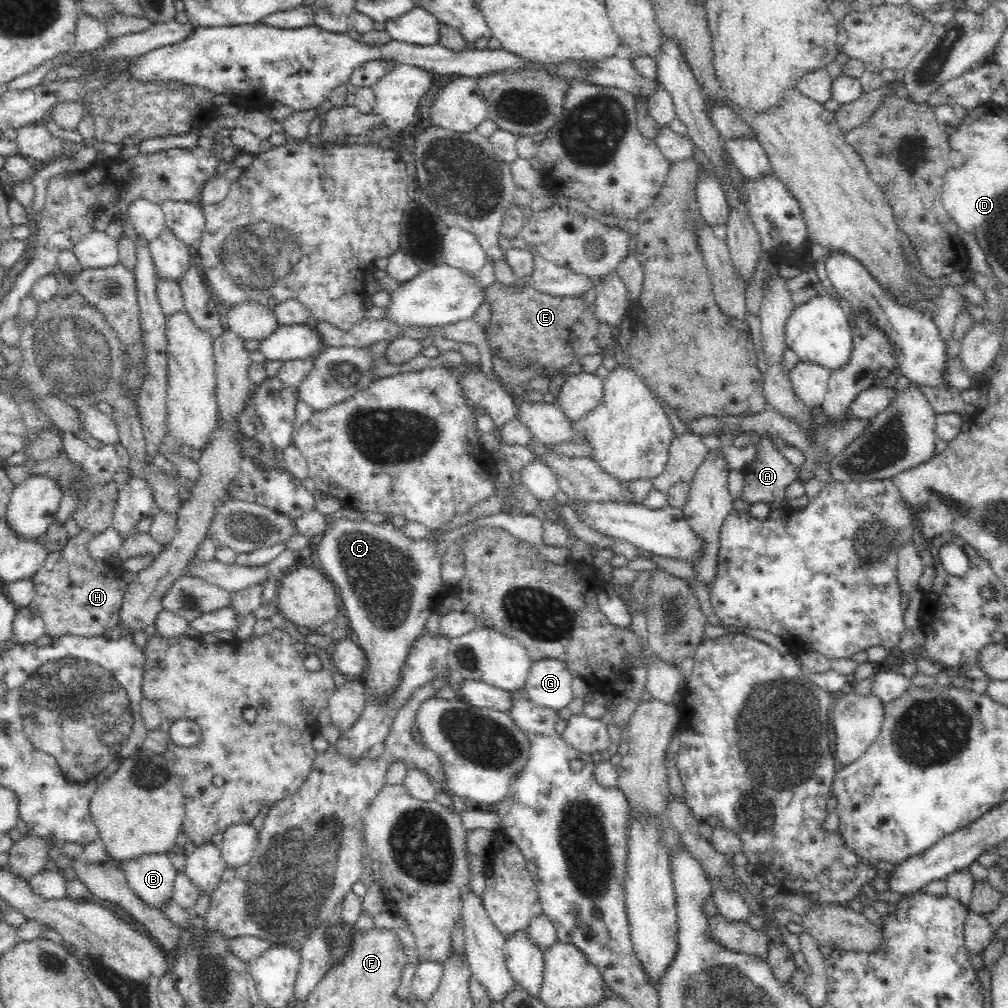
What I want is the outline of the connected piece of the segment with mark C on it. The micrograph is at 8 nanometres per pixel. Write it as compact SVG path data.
M334 517L322 535L318 553L326 577L335 585L341 602L342 612L348 616L349 632L365 653L368 664L366 685L373 690L375 700L386 702L392 698L394 688L402 682L400 670L412 646L422 634L426 619L434 613L443 601L450 601L455 592L441 580L442 560L435 554L437 548L428 540L411 540L401 529L393 526L390 519L382 524L372 524L366 520L352 521Z

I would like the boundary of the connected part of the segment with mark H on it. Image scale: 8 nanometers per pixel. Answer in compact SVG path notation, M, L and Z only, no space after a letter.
M80 530L65 548L49 554L45 564L31 577L36 595L28 608L45 622L45 634L52 637L98 636L119 624L119 612L128 590L121 569L88 555L86 546L96 535Z

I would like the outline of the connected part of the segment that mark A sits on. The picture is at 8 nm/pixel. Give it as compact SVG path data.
M763 435L756 445L754 460L742 469L745 479L740 498L748 504L784 500L788 485L798 480L797 468L776 449L772 438Z

